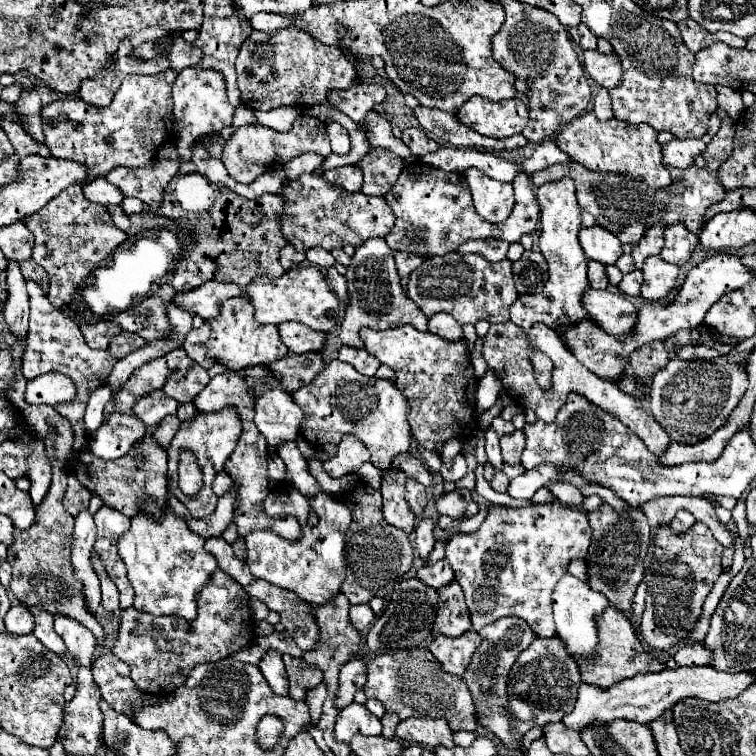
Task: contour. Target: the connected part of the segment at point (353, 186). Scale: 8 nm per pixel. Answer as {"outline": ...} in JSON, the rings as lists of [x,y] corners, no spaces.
{"outline":[[[342,166],[342,168],[334,168],[334,170],[326,170],[324,178],[334,184],[340,186],[348,192],[358,192],[362,186],[362,170],[360,166]]]}

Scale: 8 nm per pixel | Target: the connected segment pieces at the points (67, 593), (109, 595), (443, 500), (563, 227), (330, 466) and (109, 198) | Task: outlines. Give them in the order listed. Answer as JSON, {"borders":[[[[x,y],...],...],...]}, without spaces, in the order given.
{"borders":[[[[52,432],[48,434],[44,444],[46,444],[46,452],[50,454],[50,460],[52,460],[52,474],[54,476],[52,476],[50,490],[44,496],[42,504],[34,506],[34,512],[36,512],[34,524],[28,530],[14,530],[14,542],[12,542],[12,546],[8,546],[8,562],[12,566],[10,590],[24,604],[32,604],[32,606],[38,604],[38,606],[44,606],[44,610],[48,610],[50,614],[64,614],[64,616],[78,620],[102,644],[104,630],[96,622],[96,616],[84,608],[84,596],[80,596],[80,582],[76,582],[76,578],[72,574],[72,564],[70,564],[74,518],[62,506],[62,496],[66,490],[68,472],[64,470],[64,464],[54,460]]],[[[92,550],[92,554],[90,554],[90,560],[94,562],[92,568],[94,568],[94,572],[98,574],[98,580],[100,580],[100,588],[102,588],[102,606],[104,606],[106,610],[120,610],[120,608],[118,608],[118,590],[116,590],[114,582],[110,580],[110,576],[106,574],[106,568],[100,564],[98,554],[96,554],[94,550]]],[[[456,488],[454,492],[448,492],[436,498],[436,510],[438,514],[446,514],[450,518],[460,520],[468,502],[470,502],[470,492],[466,488]]],[[[562,178],[560,182],[550,182],[536,188],[536,198],[540,206],[540,224],[542,224],[538,246],[548,262],[548,282],[542,293],[518,296],[518,300],[512,304],[510,320],[516,326],[520,326],[524,332],[528,332],[534,324],[544,322],[548,328],[552,328],[562,336],[572,324],[590,318],[590,314],[582,306],[582,296],[588,290],[588,278],[586,278],[588,258],[578,242],[578,232],[582,228],[582,218],[580,218],[582,210],[576,202],[574,182],[570,178]]],[[[344,436],[344,440],[338,444],[338,454],[324,460],[324,470],[332,478],[342,478],[350,472],[356,472],[364,462],[370,462],[368,450],[364,450],[364,446],[356,442],[356,438]]],[[[96,178],[96,182],[84,184],[84,196],[90,202],[98,204],[122,204],[124,194],[116,190],[114,184],[110,184],[106,178]]]]}

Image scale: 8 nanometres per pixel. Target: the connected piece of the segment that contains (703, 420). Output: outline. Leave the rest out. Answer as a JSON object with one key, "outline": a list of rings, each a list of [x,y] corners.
{"outline":[[[728,352],[712,360],[670,360],[652,382],[650,410],[674,442],[692,444],[714,434],[748,388],[748,354]]]}

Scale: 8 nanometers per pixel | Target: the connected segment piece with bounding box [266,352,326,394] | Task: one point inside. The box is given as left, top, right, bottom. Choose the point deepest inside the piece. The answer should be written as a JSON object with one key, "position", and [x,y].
{"position":[295,370]}

